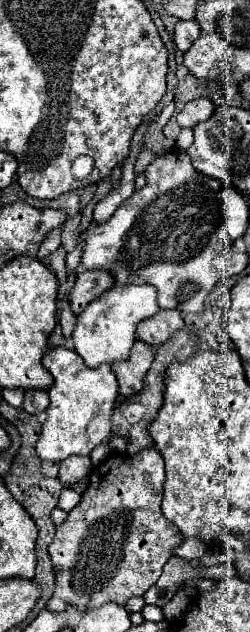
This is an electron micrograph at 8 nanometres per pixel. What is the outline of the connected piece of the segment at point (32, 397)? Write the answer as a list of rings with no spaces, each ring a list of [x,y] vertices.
[[[26,391],[24,393],[24,405],[22,409],[30,415],[40,415],[48,409],[50,405],[50,399],[48,399],[48,393],[46,391]]]

